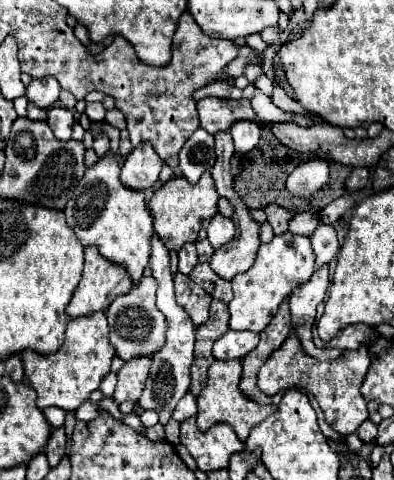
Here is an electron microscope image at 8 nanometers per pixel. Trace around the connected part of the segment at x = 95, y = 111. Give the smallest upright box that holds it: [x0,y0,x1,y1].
[85,103,105,121]

